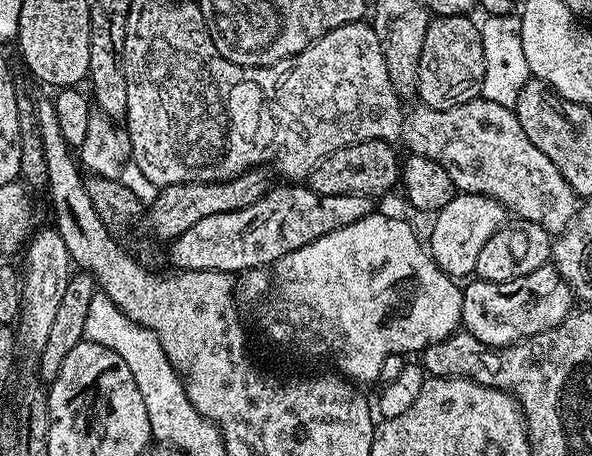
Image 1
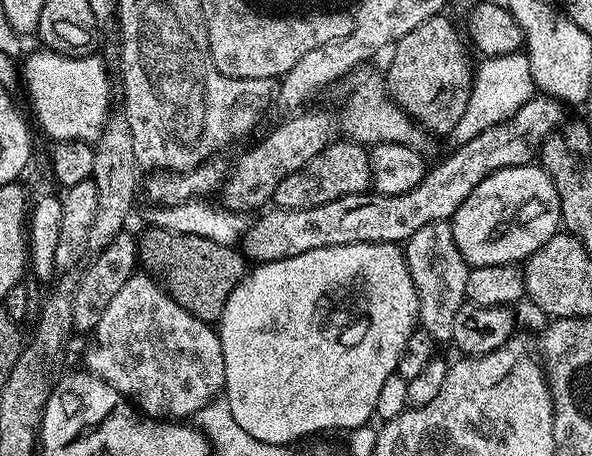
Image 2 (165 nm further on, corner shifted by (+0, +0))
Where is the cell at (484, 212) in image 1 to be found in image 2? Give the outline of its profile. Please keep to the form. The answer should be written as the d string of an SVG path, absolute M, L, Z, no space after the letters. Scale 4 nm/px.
M535 163L498 169L471 190L450 223L454 242L472 268L519 265L534 255L561 227L558 190L543 167Z

